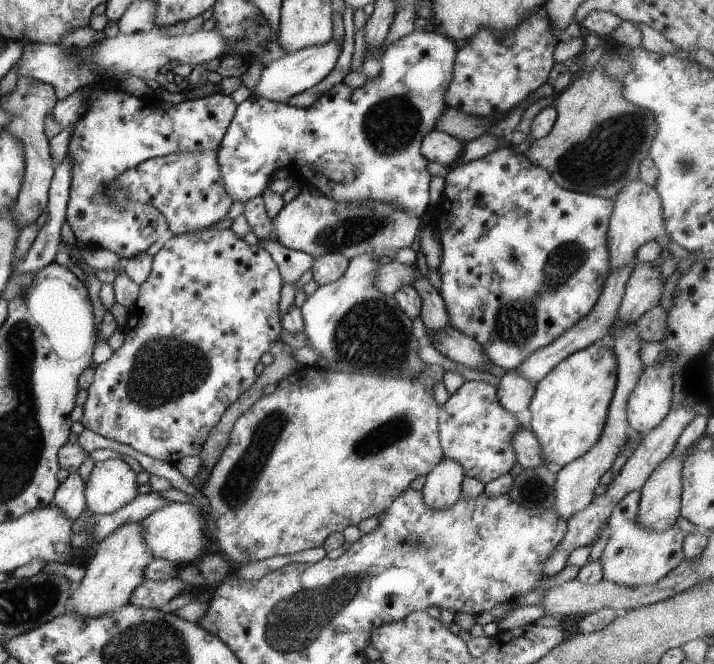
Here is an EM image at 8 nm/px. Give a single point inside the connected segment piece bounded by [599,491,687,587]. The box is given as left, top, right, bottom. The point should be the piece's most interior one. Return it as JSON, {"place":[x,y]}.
{"place":[631,556]}

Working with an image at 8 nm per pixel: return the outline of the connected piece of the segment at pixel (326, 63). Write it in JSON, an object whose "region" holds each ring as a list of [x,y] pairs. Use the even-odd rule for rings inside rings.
{"region":[[[331,38],[326,43],[287,53],[261,69],[259,80],[251,89],[251,95],[255,98],[267,99],[268,102],[285,102],[290,96],[303,92],[324,79],[336,65],[340,51],[340,44]]]}

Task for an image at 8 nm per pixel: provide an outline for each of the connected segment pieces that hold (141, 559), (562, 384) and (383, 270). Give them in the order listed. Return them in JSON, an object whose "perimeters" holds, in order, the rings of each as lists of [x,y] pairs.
{"perimeters":[[[[140,522],[122,524],[99,541],[97,550],[87,558],[84,576],[70,593],[69,609],[86,617],[94,617],[129,603],[131,591],[144,580],[143,569],[153,559],[140,535]]],[[[597,340],[585,348],[576,350],[560,360],[546,375],[536,382],[533,396],[526,408],[531,413],[529,420],[530,430],[540,444],[542,461],[547,468],[555,471],[560,469],[570,460],[576,459],[588,448],[591,448],[599,435],[606,421],[609,401],[613,396],[616,385],[617,363],[610,345]]],[[[393,260],[376,270],[374,287],[382,293],[393,295],[402,286],[411,286],[417,274],[415,262],[407,265]]]]}

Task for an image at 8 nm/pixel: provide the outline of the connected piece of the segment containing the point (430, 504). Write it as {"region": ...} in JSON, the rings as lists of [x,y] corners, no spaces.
{"region":[[[442,457],[426,474],[421,488],[424,505],[430,509],[446,509],[460,499],[461,481],[465,478],[462,466]]]}

